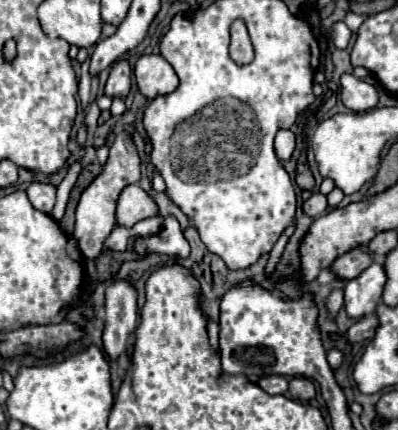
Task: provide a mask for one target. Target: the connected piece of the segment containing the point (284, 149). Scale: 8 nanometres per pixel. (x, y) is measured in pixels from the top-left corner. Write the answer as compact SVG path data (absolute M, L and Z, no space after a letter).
M280 129L278 135L276 135L276 155L280 157L280 161L288 161L292 151L294 151L294 133L290 129Z

